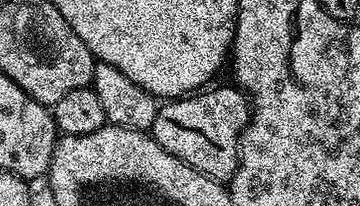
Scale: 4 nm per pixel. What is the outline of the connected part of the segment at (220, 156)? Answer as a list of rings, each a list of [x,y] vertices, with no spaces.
[[[235,85],[215,86],[191,96],[165,101],[156,111],[150,133],[159,146],[170,152],[170,156],[178,156],[178,160],[190,164],[190,168],[194,168],[199,174],[210,176],[215,182],[228,184],[240,163],[240,138],[248,126],[250,98]]]

